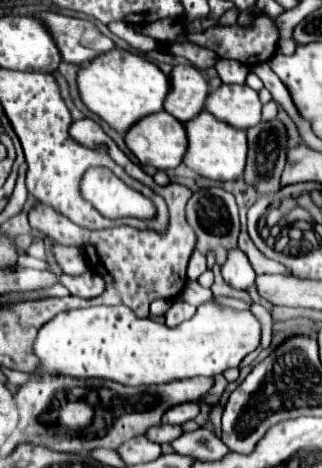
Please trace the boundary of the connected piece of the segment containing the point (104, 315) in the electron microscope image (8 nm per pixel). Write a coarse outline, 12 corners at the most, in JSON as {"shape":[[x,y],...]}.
{"shape":[[123,305],[41,327],[37,371],[157,385],[239,367],[251,311],[173,329]]}

